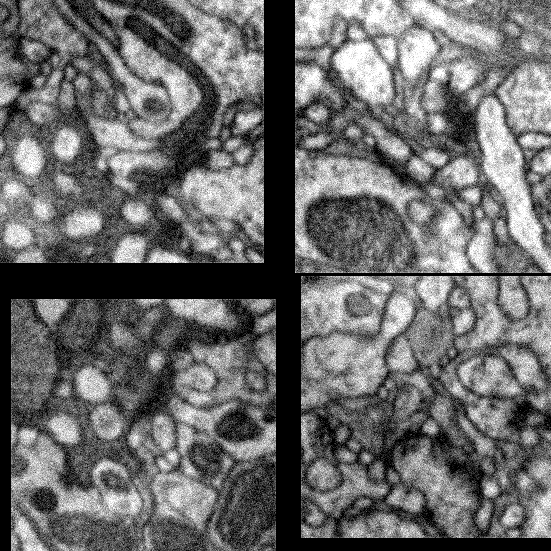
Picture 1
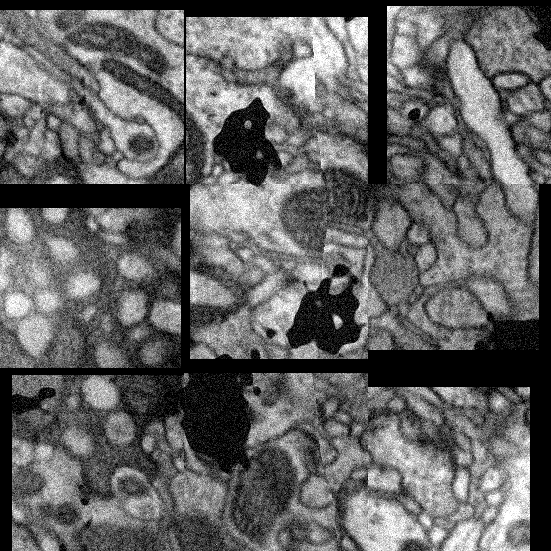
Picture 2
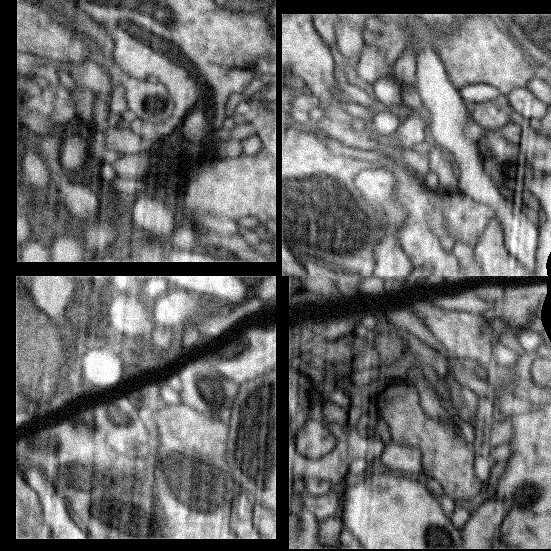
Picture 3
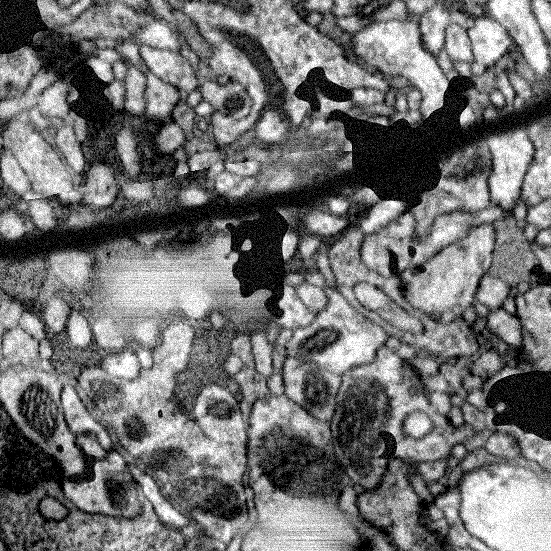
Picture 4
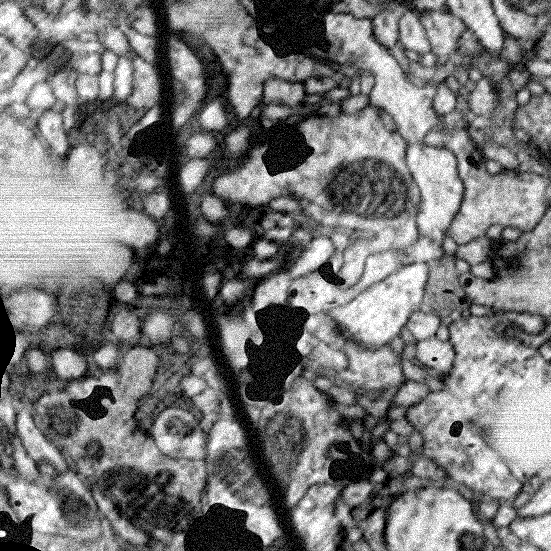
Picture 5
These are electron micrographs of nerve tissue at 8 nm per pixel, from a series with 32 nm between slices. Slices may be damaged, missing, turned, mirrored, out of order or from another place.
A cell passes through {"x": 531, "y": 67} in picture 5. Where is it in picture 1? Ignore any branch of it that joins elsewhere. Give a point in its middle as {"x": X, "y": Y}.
{"x": 533, "y": 141}

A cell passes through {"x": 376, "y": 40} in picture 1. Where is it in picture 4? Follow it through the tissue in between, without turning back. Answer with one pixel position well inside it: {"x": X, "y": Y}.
{"x": 433, "y": 23}

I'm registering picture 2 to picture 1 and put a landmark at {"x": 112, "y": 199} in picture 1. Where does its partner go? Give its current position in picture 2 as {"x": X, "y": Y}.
{"x": 107, "y": 256}

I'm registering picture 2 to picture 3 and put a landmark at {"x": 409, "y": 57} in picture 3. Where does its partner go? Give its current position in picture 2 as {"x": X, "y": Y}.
{"x": 441, "y": 46}

